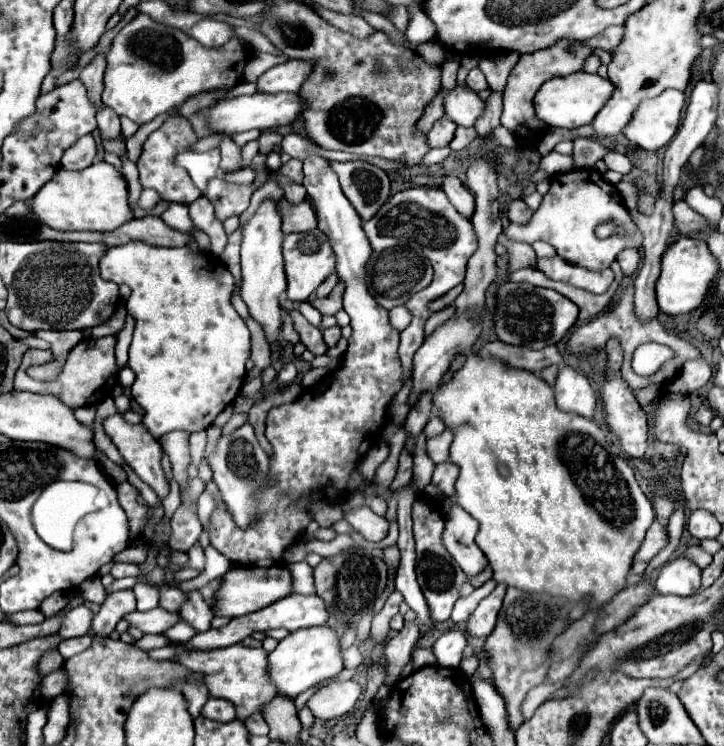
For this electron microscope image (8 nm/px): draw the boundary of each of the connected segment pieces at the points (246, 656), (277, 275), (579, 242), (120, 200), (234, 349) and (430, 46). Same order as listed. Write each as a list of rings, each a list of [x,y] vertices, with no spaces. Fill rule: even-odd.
[[[235,644],[209,652],[185,652],[175,658],[175,662],[191,668],[193,672],[203,672],[205,682],[209,686],[209,694],[233,702],[239,720],[245,720],[249,714],[257,712],[277,694],[277,688],[269,678],[269,654],[263,648],[247,648]]]
[[[263,200],[257,212],[247,220],[243,226],[243,240],[241,240],[241,272],[243,272],[243,286],[241,286],[241,298],[247,304],[251,316],[261,324],[267,342],[273,350],[279,350],[275,342],[279,340],[279,326],[281,326],[281,314],[279,308],[279,296],[287,288],[285,272],[283,272],[283,230],[281,230],[281,212],[277,212],[275,200]]]
[[[595,168],[571,170],[551,176],[551,188],[543,196],[543,202],[539,210],[533,214],[533,218],[527,224],[511,222],[503,230],[503,236],[507,240],[527,242],[527,244],[533,244],[535,240],[543,240],[551,244],[563,260],[589,270],[603,270],[615,260],[615,256],[621,250],[641,246],[641,234],[635,228],[625,204],[621,204],[619,190],[607,184]],[[609,220],[615,222],[621,228],[621,232],[609,236],[607,240],[597,240],[595,228]]]
[[[95,162],[79,172],[59,168],[53,180],[49,180],[49,184],[45,184],[41,192],[37,192],[37,196],[29,200],[29,204],[33,208],[33,214],[43,224],[63,232],[107,232],[131,220],[131,208],[127,204],[127,184],[123,176],[107,162]]]
[[[137,240],[107,248],[99,260],[99,268],[103,280],[127,284],[133,290],[127,304],[127,310],[135,318],[133,342],[129,346],[129,368],[137,376],[131,386],[131,396],[143,410],[141,424],[145,424],[157,440],[171,430],[197,432],[211,426],[217,414],[239,394],[245,362],[249,358],[249,328],[231,304],[231,272],[215,256],[211,256],[209,264],[209,256],[203,254],[201,258],[189,248],[159,248]]]
[[[435,40],[421,44],[417,49],[417,54],[430,64],[441,65],[444,61],[445,53],[444,46]]]

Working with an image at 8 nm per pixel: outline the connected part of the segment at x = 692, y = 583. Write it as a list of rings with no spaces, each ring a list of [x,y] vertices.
[[[679,556],[657,572],[655,586],[659,594],[693,596],[701,590],[701,568],[691,560]]]

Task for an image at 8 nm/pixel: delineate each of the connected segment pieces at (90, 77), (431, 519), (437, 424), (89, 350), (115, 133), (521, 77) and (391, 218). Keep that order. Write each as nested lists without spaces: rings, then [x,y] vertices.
[[[99,54],[91,60],[91,64],[81,72],[81,82],[85,84],[89,92],[89,100],[93,100],[93,106],[99,110],[101,104],[101,92],[103,92],[103,72],[105,72],[105,54]]]
[[[417,498],[413,502],[413,532],[415,532],[415,548],[417,548],[417,578],[419,578],[419,586],[421,586],[421,592],[423,592],[425,600],[427,600],[429,614],[431,614],[433,622],[445,622],[451,616],[453,604],[457,602],[461,586],[465,582],[469,582],[471,586],[477,588],[477,586],[481,586],[483,582],[487,582],[493,576],[493,570],[491,570],[489,564],[477,576],[467,576],[461,570],[461,566],[455,560],[451,560],[449,552],[441,544],[443,526],[445,526],[443,514],[441,512],[433,512],[425,498]]]
[[[431,418],[431,420],[427,422],[427,426],[425,426],[425,434],[427,434],[427,438],[433,438],[433,436],[441,434],[443,430],[445,430],[445,422],[443,422],[441,418]]]
[[[103,336],[97,340],[91,338],[83,338],[67,356],[65,366],[61,370],[61,374],[51,380],[51,382],[37,382],[31,380],[25,370],[33,364],[45,364],[51,360],[51,352],[49,350],[27,350],[21,362],[21,368],[17,370],[15,376],[15,390],[23,390],[23,392],[33,392],[33,394],[51,394],[57,396],[63,404],[67,404],[69,408],[81,408],[81,406],[93,406],[99,404],[101,400],[105,400],[113,388],[117,386],[117,372],[121,370],[117,366],[115,360],[115,336]]]
[[[101,108],[97,112],[97,124],[99,124],[99,132],[103,140],[123,140],[121,138],[121,126],[119,126],[119,116],[109,110],[109,108]]]
[[[559,40],[557,44],[545,48],[545,50],[537,50],[533,54],[521,54],[519,62],[515,64],[515,68],[509,74],[509,82],[507,88],[503,92],[503,116],[501,116],[501,124],[505,128],[509,128],[513,134],[517,134],[519,138],[529,138],[529,140],[537,140],[539,134],[533,134],[535,130],[543,128],[543,122],[537,120],[535,110],[533,110],[533,96],[535,92],[541,88],[543,82],[555,78],[555,76],[565,76],[565,74],[573,74],[583,70],[585,60],[593,54],[593,50],[587,48],[585,42],[577,42],[577,40]]]
[[[413,186],[405,188],[397,194],[393,194],[381,208],[379,212],[363,224],[363,230],[371,242],[371,248],[375,252],[381,252],[391,246],[411,246],[419,254],[427,256],[433,264],[433,280],[427,288],[419,290],[417,294],[411,296],[411,300],[405,304],[407,310],[413,314],[411,324],[401,332],[401,346],[399,346],[399,358],[403,364],[403,374],[407,376],[411,370],[411,358],[415,350],[423,344],[423,324],[429,318],[427,302],[433,298],[443,296],[447,290],[453,286],[461,284],[465,278],[465,268],[469,256],[477,248],[477,236],[473,230],[473,224],[465,220],[449,202],[445,192],[441,188],[427,188],[427,186]]]

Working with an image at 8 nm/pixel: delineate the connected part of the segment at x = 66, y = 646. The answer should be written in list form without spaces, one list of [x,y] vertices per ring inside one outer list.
[[[85,634],[85,636],[79,636],[79,638],[61,640],[61,642],[59,642],[59,652],[61,652],[61,656],[67,660],[69,656],[75,656],[75,654],[83,652],[85,648],[89,648],[89,644],[93,644],[93,636],[91,636],[91,634]]]

